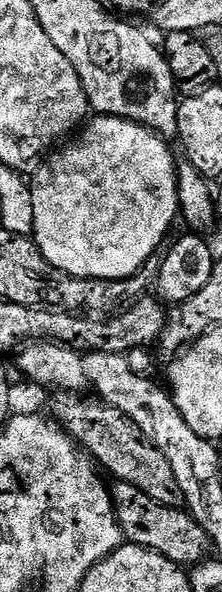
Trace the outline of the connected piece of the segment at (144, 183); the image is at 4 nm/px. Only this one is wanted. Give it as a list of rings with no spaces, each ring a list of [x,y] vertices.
[[[94,116],[76,137],[77,141],[70,140],[61,147],[66,149],[58,148],[32,178],[32,236],[39,251],[52,265],[59,267],[59,271],[67,271],[67,275],[76,277],[87,277],[91,281],[121,281],[138,273],[147,259],[155,256],[173,220],[178,220],[178,162],[173,161],[170,142],[166,138],[154,129],[122,117]]]

